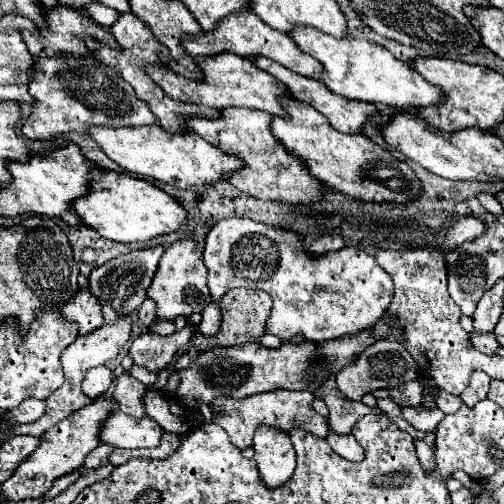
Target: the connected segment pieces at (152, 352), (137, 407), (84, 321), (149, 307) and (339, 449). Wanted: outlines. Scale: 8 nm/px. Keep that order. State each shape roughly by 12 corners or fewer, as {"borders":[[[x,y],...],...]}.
{"borders":[[[192,327],[162,337],[142,333],[126,355],[160,373],[188,345]],[[126,373],[114,389],[118,409],[132,417],[144,417],[146,387]],[[82,287],[64,307],[78,335],[104,325],[96,297]],[[146,299],[138,309],[138,321],[150,327],[154,301]],[[328,433],[328,443],[348,461],[362,461],[364,449],[352,435]]]}

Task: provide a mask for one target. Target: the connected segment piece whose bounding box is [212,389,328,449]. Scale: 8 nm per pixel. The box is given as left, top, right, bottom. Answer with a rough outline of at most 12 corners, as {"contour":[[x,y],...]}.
{"contour":[[310,391],[216,399],[214,423],[246,449],[258,425],[326,437]]}

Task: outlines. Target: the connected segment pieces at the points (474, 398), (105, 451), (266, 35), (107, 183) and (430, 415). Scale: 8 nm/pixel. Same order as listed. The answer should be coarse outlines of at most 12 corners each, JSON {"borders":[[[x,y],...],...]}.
{"borders":[[[474,371],[466,391],[460,395],[472,407],[488,395],[490,377]],[[98,445],[86,455],[84,467],[106,465],[114,447]],[[250,9],[224,17],[212,33],[186,35],[192,57],[268,57],[320,79],[304,55]],[[98,167],[72,207],[118,243],[176,233],[188,211],[146,179]],[[404,407],[404,419],[422,433],[436,433],[444,413]]]}

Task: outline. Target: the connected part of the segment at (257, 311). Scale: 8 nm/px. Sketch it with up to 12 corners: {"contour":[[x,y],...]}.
{"contour":[[250,287],[220,301],[220,331],[196,347],[228,347],[264,335],[272,297]]}

